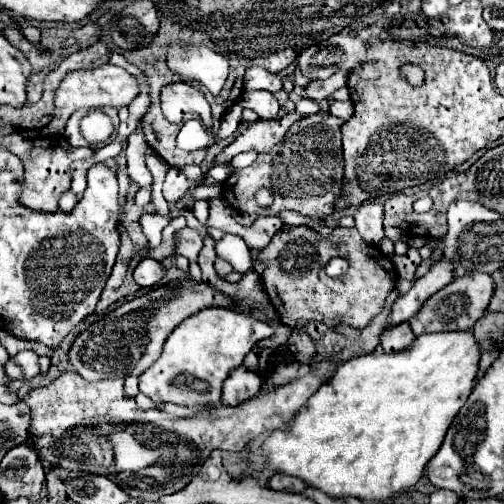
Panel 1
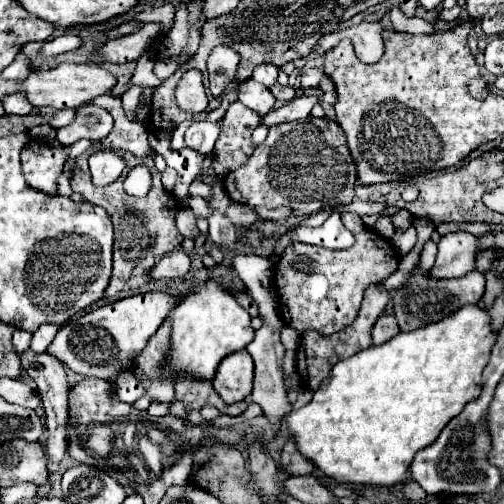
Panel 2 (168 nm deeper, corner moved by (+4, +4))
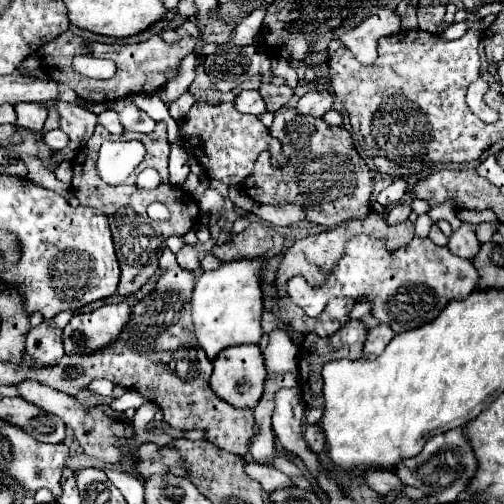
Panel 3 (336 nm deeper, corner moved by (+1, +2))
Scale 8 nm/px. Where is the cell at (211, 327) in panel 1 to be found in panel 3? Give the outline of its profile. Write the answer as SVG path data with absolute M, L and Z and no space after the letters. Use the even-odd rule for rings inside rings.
M240 260L224 262L218 270L204 272L192 290L190 312L192 326L200 348L210 360L214 360L222 350L240 344L258 344L262 336L260 316L262 316L262 290L260 290L260 260Z

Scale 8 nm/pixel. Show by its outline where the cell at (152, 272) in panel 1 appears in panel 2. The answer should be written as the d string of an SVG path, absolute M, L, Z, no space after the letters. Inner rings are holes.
M173 250L169 254L165 254L161 258L161 262L151 270L151 278L153 280L161 280L161 278L183 278L189 272L189 264L191 260L187 258L187 254L183 250Z

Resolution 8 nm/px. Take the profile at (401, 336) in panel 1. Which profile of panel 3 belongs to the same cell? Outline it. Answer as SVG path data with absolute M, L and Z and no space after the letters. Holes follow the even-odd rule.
M378 324L376 328L372 328L368 332L368 338L366 338L366 344L364 344L364 352L366 354L380 354L392 338L394 338L394 332L390 330L390 326Z

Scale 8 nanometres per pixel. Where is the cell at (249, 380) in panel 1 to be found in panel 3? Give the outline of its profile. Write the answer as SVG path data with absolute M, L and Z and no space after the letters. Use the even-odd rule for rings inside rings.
M256 344L226 348L216 356L212 364L214 364L214 372L210 376L210 386L216 392L216 396L220 396L224 402L232 404L234 408L254 408L258 404L264 390L266 370L260 348Z

